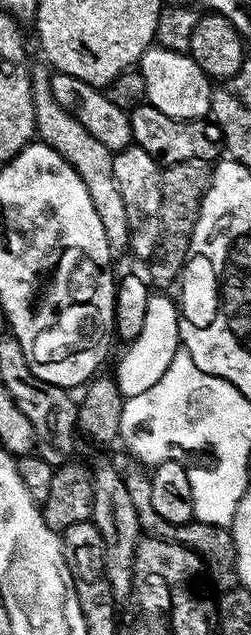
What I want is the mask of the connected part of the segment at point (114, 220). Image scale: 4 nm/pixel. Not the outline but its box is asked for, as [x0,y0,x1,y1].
[31,66,129,250]

